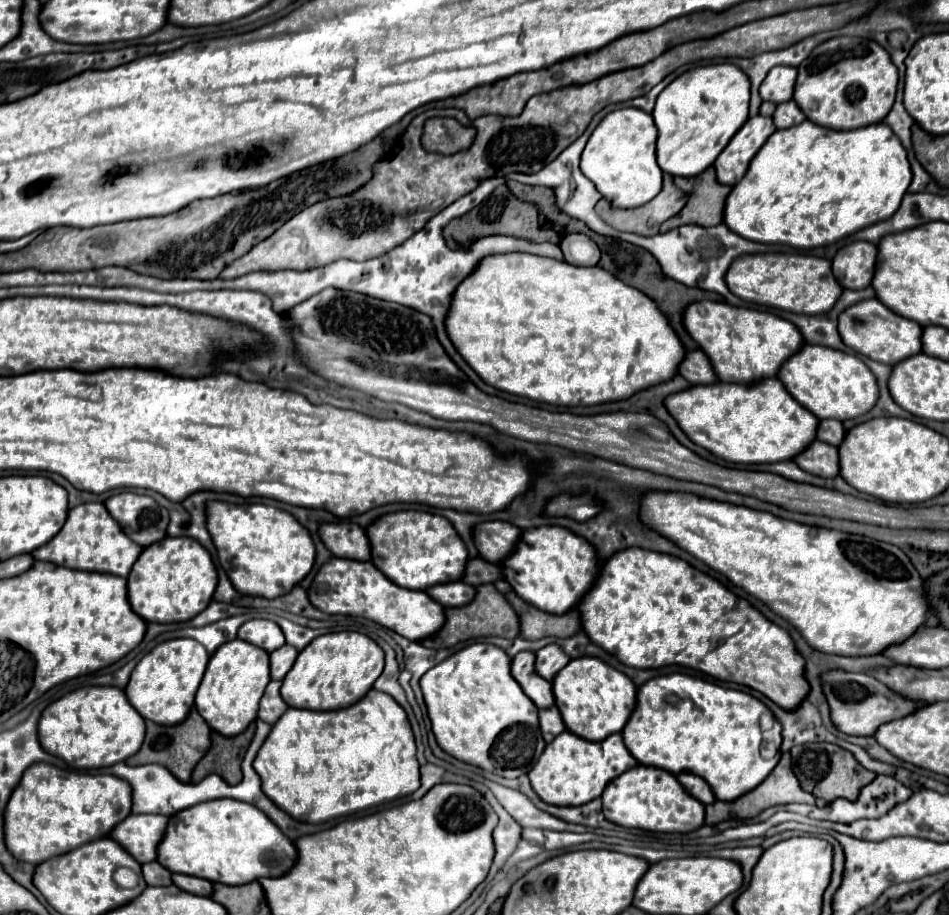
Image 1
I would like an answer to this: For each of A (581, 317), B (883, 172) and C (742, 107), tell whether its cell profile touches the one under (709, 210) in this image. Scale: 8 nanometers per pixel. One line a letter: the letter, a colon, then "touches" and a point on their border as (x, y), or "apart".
A: apart
B: touches (724, 203)
C: touches (694, 175)

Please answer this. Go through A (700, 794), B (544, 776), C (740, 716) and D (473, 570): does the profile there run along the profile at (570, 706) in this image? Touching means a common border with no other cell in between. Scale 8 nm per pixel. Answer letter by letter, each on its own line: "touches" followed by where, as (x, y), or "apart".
A: apart
B: touches (587, 738)
C: touches (632, 710)
D: apart

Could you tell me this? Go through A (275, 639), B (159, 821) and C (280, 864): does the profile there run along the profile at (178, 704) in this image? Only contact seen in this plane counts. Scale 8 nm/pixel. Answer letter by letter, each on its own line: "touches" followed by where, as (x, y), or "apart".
A: apart
B: apart
C: apart

